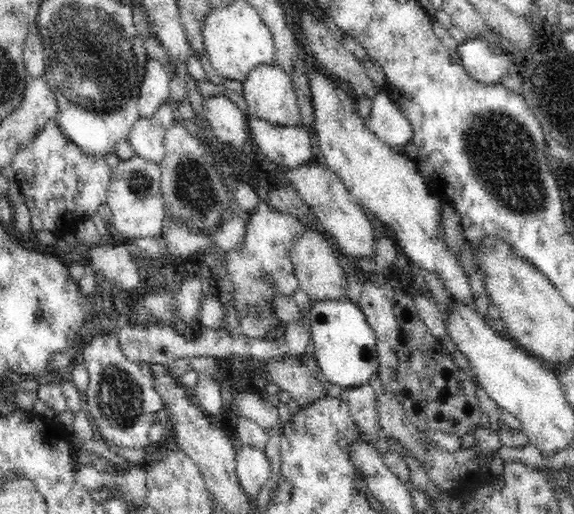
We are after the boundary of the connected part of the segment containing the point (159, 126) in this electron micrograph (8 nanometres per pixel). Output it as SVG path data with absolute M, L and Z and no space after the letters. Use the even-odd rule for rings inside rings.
M167 101L159 105L151 118L140 116L128 138L136 154L151 162L160 163L166 153L164 134L173 118L173 108Z

